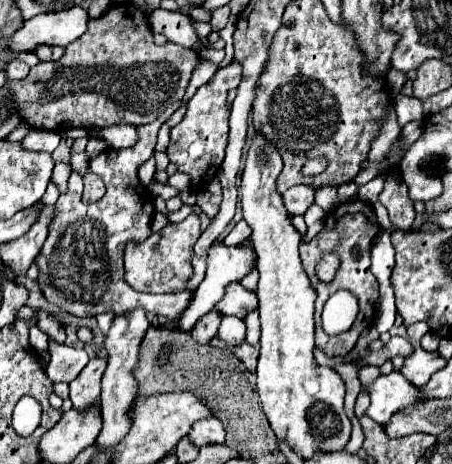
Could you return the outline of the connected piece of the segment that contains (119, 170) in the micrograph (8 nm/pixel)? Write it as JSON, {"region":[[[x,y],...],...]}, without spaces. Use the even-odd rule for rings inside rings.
{"region":[[[201,58],[193,70],[193,76],[187,84],[183,100],[167,108],[167,112],[163,112],[155,122],[137,126],[139,138],[135,146],[125,148],[125,150],[105,148],[103,152],[99,152],[95,158],[89,160],[89,170],[101,176],[107,186],[107,192],[99,202],[83,204],[81,202],[83,176],[77,172],[71,174],[67,192],[61,194],[59,200],[55,202],[55,216],[49,226],[49,236],[39,256],[35,258],[35,264],[39,266],[39,288],[51,304],[67,310],[73,316],[97,316],[109,310],[119,314],[119,312],[131,312],[135,308],[143,308],[145,312],[153,310],[159,316],[173,320],[175,324],[179,322],[181,314],[193,300],[193,292],[183,290],[183,292],[161,294],[161,296],[149,296],[149,294],[135,292],[123,280],[123,250],[129,240],[139,242],[151,234],[151,218],[155,214],[153,196],[149,196],[151,192],[149,190],[145,192],[145,188],[139,184],[139,178],[137,178],[139,166],[145,164],[153,156],[155,144],[157,144],[157,132],[161,124],[177,108],[189,102],[195,90],[207,84],[207,80],[211,80],[217,68],[219,64],[213,64],[211,60]]]}

